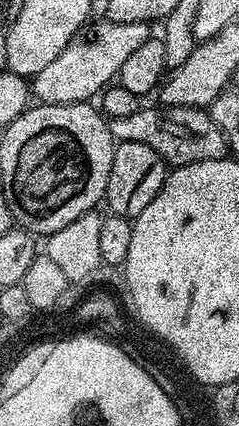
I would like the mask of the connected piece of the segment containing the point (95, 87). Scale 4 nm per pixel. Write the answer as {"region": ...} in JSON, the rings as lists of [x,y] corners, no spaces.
{"region":[[[104,23],[91,24],[93,35],[77,37],[42,69],[42,73],[31,76],[30,91],[41,104],[46,103],[87,103],[95,100],[119,76],[122,64],[150,38],[147,23]]]}

